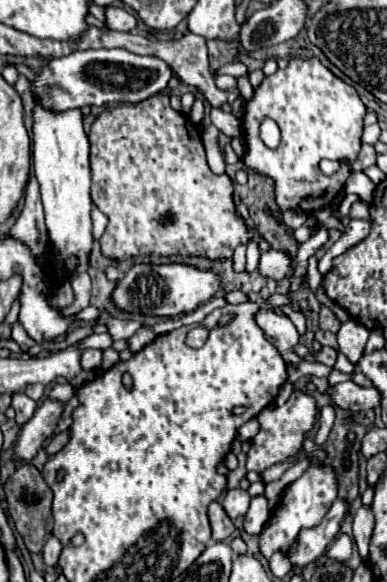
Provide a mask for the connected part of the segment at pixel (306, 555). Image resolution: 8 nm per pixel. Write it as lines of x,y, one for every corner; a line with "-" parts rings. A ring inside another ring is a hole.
335,499
329,513
317,527
313,527
309,531
301,531
301,547
297,547
297,551
293,551
293,555
289,555
289,561
295,565
309,565
317,557
325,555
329,545
337,539
347,511
349,511
349,501

